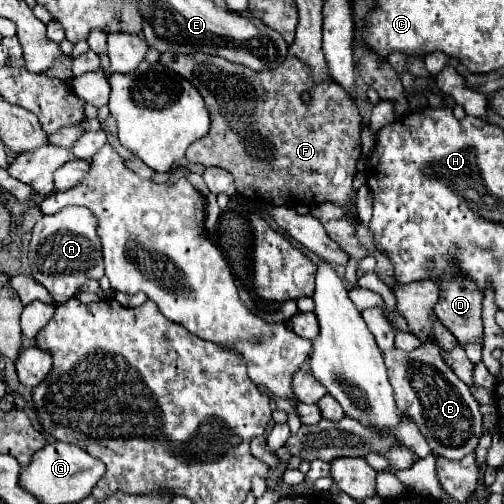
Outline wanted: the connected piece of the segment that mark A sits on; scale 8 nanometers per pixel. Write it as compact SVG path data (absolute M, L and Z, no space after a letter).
M67 206L59 210L57 214L39 218L33 228L31 242L29 242L29 268L31 268L33 278L49 290L49 294L53 296L57 304L63 304L65 300L73 298L75 292L87 280L101 280L105 274L105 268L103 268L101 238L97 236L97 218L87 208L81 208L81 206Z

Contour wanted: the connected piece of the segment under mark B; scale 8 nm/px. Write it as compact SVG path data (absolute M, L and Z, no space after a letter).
M427 340L413 352L401 352L399 348L393 348L383 356L389 382L395 390L397 410L415 420L433 454L445 456L447 460L461 460L469 452L475 452L481 438L483 420L479 404L473 400L469 386L459 380L457 374L453 374L453 370L441 360L441 350L435 346L435 342Z

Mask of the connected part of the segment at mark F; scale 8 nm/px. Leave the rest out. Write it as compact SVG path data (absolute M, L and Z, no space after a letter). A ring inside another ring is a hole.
M203 52L195 54L161 54L161 62L171 68L173 72L181 74L193 86L203 94L205 106L211 114L211 130L205 138L191 144L187 150L187 160L197 162L203 166L219 166L233 174L237 192L251 200L261 200L277 206L315 206L323 202L333 202L341 206L347 214L347 218L355 226L357 240L367 248L369 256L377 260L377 274L383 282L389 282L393 278L393 264L391 260L377 250L375 240L371 236L371 230L367 224L361 222L357 216L357 206L351 206L351 200L357 198L357 192L353 190L353 178L357 172L357 162L361 156L361 144L359 144L359 130L361 130L361 116L353 100L345 94L345 90L335 82L317 82L309 80L309 66L295 56L287 56L285 62L277 70L265 70L265 72L253 72L247 66L233 64L221 56L211 56ZM309 92L313 102L303 104L301 94Z

